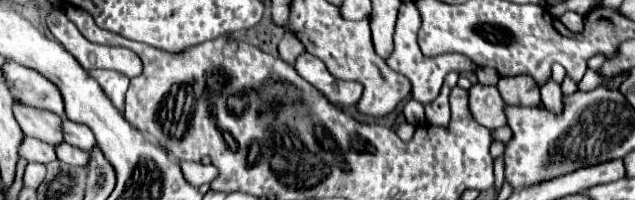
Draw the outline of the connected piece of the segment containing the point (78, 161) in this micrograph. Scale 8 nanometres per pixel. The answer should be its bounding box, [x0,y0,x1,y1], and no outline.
[55,144,89,166]

